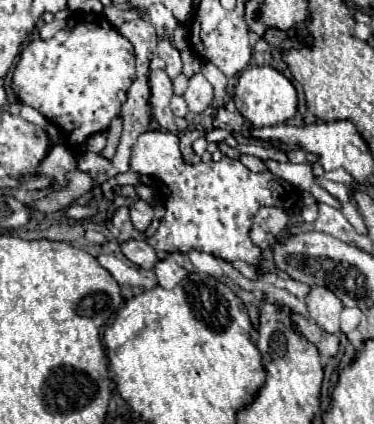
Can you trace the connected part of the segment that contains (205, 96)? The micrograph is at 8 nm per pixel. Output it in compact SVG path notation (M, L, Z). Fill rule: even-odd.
M202 72L194 74L190 78L190 82L188 82L188 90L184 92L184 100L186 100L188 108L190 108L190 112L192 114L204 112L212 104L212 98L214 98L214 94L212 94L210 82L204 78Z

